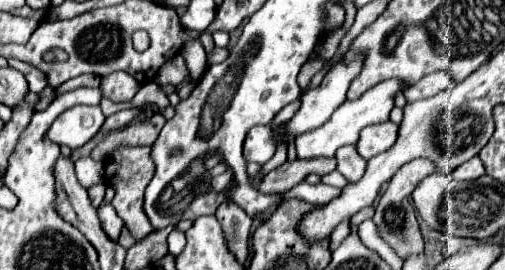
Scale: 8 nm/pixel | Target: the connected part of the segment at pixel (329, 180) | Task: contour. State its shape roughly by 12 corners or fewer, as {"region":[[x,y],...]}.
{"region":[[338,170],[320,176],[322,184],[344,188],[348,182]]}

